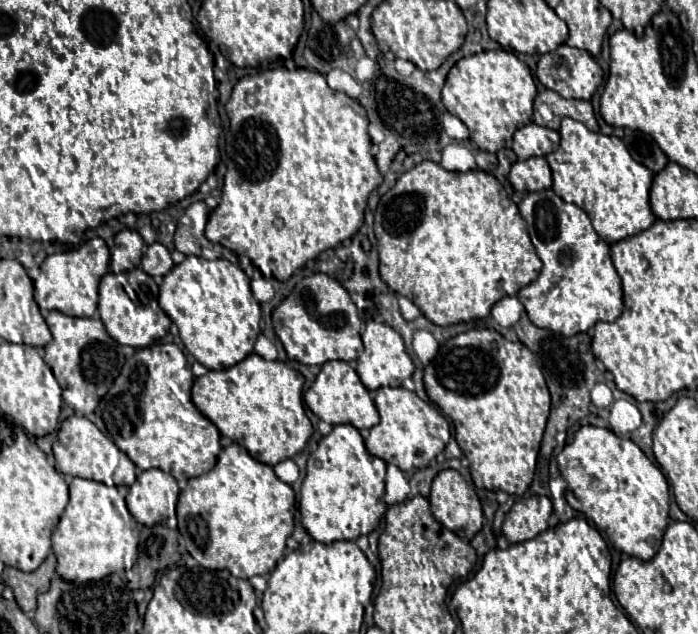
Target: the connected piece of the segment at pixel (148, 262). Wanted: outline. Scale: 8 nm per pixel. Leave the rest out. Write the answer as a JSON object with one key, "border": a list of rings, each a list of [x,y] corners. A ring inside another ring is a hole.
{"border":[[[155,242],[143,254],[141,266],[149,276],[165,276],[173,268],[173,260],[171,260],[169,250],[163,244]]]}

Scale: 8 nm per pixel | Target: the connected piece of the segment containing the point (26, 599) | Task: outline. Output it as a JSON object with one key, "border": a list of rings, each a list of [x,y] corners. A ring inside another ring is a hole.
{"border":[[[51,552],[45,558],[45,562],[29,574],[21,572],[17,568],[5,566],[5,570],[1,574],[3,582],[13,588],[15,600],[23,612],[31,612],[37,608],[37,594],[49,590],[51,576],[55,574],[55,564],[57,564],[57,560],[55,560],[55,554]]]}

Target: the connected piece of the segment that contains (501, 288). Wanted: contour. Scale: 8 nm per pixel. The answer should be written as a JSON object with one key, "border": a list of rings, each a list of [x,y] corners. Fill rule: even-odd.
{"border":[[[429,160],[417,164],[381,196],[375,210],[375,236],[381,260],[381,280],[393,292],[417,304],[423,316],[437,326],[487,318],[495,302],[503,296],[515,296],[523,286],[535,282],[543,268],[519,208],[497,178],[479,168],[461,174],[449,172]]]}

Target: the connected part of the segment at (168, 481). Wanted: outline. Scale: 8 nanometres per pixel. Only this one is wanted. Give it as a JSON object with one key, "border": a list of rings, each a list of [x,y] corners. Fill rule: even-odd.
{"border":[[[151,468],[137,476],[135,484],[129,488],[126,504],[139,524],[153,526],[167,520],[169,514],[175,514],[177,496],[177,480],[159,468]]]}

